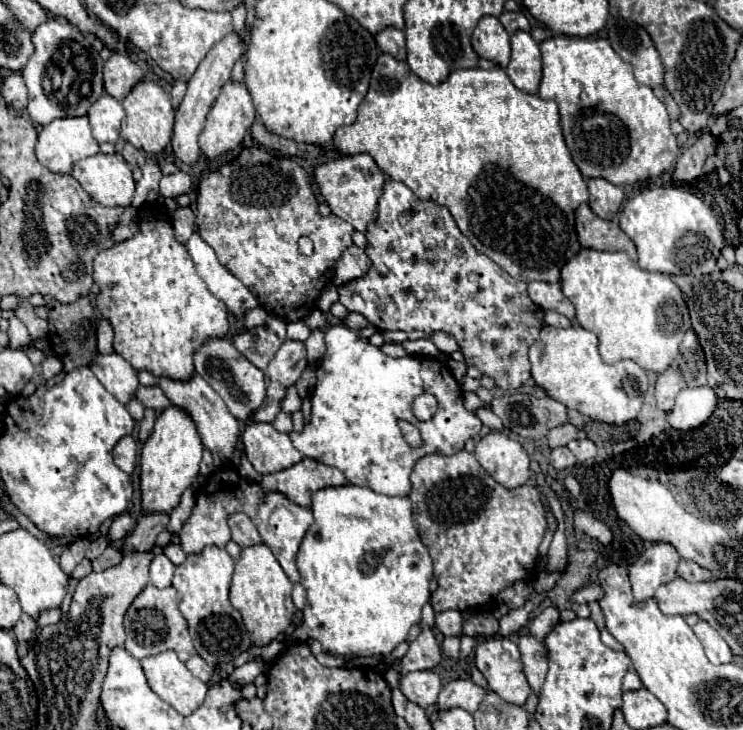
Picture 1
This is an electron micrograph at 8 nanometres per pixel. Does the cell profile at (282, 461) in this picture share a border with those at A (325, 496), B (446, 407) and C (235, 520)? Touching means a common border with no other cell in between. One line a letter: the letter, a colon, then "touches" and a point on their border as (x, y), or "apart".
A: apart
B: touches (295, 446)
C: apart

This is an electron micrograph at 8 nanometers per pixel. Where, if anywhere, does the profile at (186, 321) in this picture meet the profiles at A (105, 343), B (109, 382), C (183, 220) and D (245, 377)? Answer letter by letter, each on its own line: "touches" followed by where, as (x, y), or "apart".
A: touches (112, 331)
B: touches (126, 360)
C: touches (174, 233)
D: touches (200, 347)

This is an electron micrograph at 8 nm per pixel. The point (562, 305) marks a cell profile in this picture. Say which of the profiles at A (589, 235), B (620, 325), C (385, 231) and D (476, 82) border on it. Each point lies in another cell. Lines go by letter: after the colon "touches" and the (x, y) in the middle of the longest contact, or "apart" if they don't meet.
A: apart
B: touches (568, 300)
C: touches (532, 299)
D: touches (544, 280)

